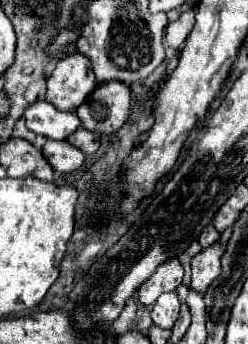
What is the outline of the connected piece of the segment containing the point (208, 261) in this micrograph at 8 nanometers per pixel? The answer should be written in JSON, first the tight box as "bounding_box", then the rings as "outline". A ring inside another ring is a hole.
{"bounding_box":[190,240,226,294],"outline":[[[224,240],[214,242],[192,258],[192,284],[190,288],[198,294],[206,294],[210,284],[220,276],[220,258],[226,250]]]}

